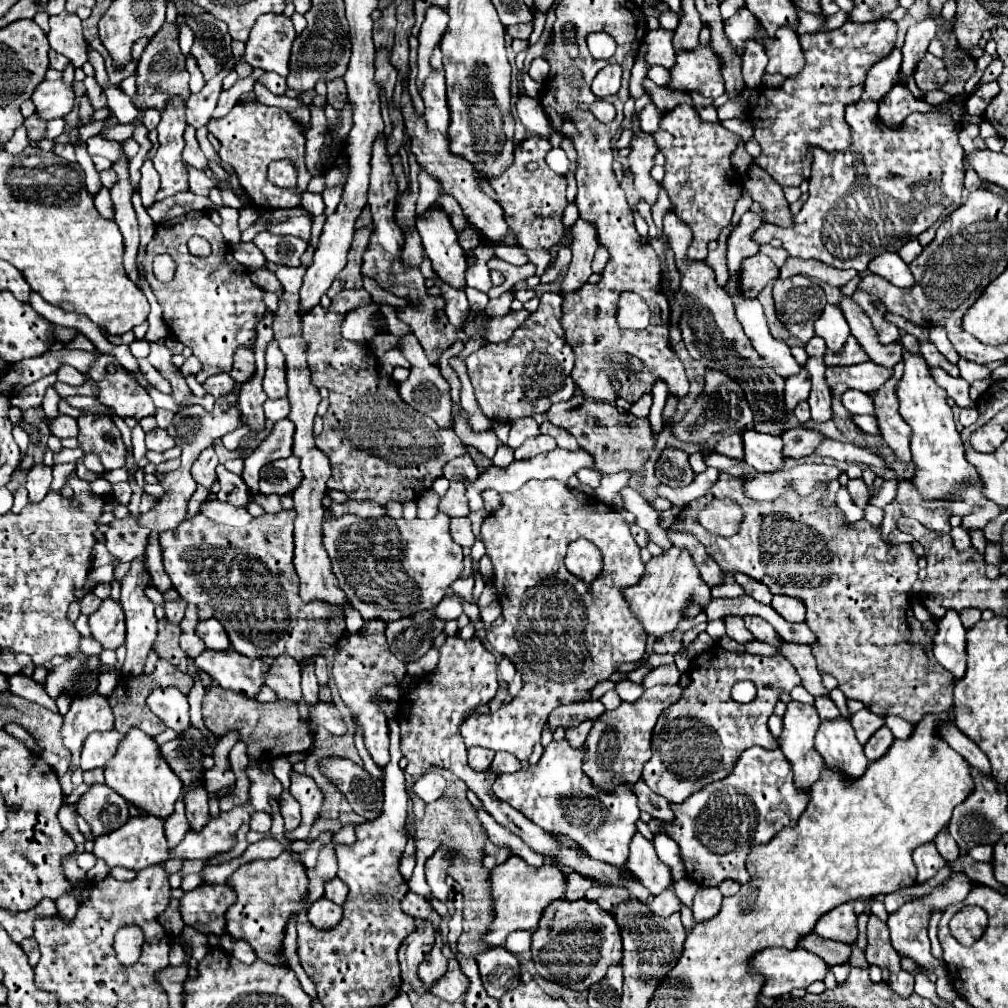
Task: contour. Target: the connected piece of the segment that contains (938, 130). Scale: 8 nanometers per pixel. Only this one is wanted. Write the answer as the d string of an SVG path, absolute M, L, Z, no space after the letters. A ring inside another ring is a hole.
M897 48L869 70L863 96L845 108L845 120L851 128L851 146L845 152L809 148L813 164L807 202L799 214L793 216L789 228L765 222L753 234L757 244L767 244L767 236L773 236L779 238L783 248L795 258L819 260L839 270L855 268L863 272L873 256L897 252L905 242L935 226L943 218L943 212L961 204L965 164L957 134L961 130L959 114L963 114L965 108L963 104L943 104L941 112L907 116L899 128L881 124L877 100L899 82L899 70L901 52ZM827 234L833 234L837 256L825 248L823 236Z

